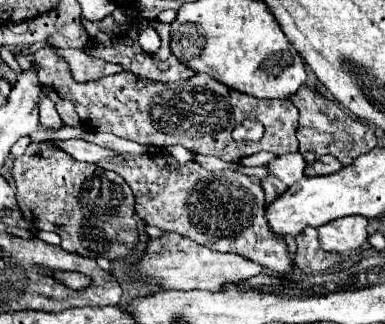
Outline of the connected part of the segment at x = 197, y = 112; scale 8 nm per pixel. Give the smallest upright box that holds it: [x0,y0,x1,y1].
[16,45,298,161]

